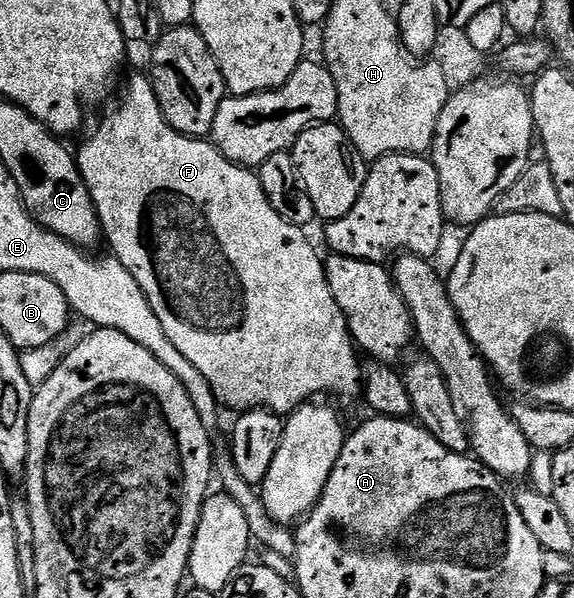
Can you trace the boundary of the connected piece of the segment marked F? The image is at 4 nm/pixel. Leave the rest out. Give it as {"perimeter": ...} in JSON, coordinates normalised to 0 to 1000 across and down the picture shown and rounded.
{"perimeter":[[[256,125],[237,127],[218,144],[209,176],[162,217],[160,229],[141,244],[139,254],[131,256],[131,263],[139,294],[150,304],[160,341],[167,346],[179,400],[188,400],[188,408],[195,413],[193,426],[209,435],[220,452],[226,452],[233,472],[240,472],[240,478],[254,492],[275,538],[282,538],[289,565],[303,572],[310,592],[319,592],[329,605],[338,605],[341,617],[357,629],[359,639],[366,639],[366,652],[392,684],[456,682],[483,692],[507,692],[524,676],[556,664],[551,662],[556,656],[580,656],[585,662],[629,661],[631,602],[613,560],[606,555],[603,532],[575,485],[566,436],[561,428],[557,435],[549,411],[537,403],[538,390],[498,371],[498,365],[491,365],[491,358],[484,358],[484,351],[470,344],[470,331],[463,331],[451,293],[441,283],[394,266],[375,241],[361,232],[305,221],[275,177],[268,144]]]}

